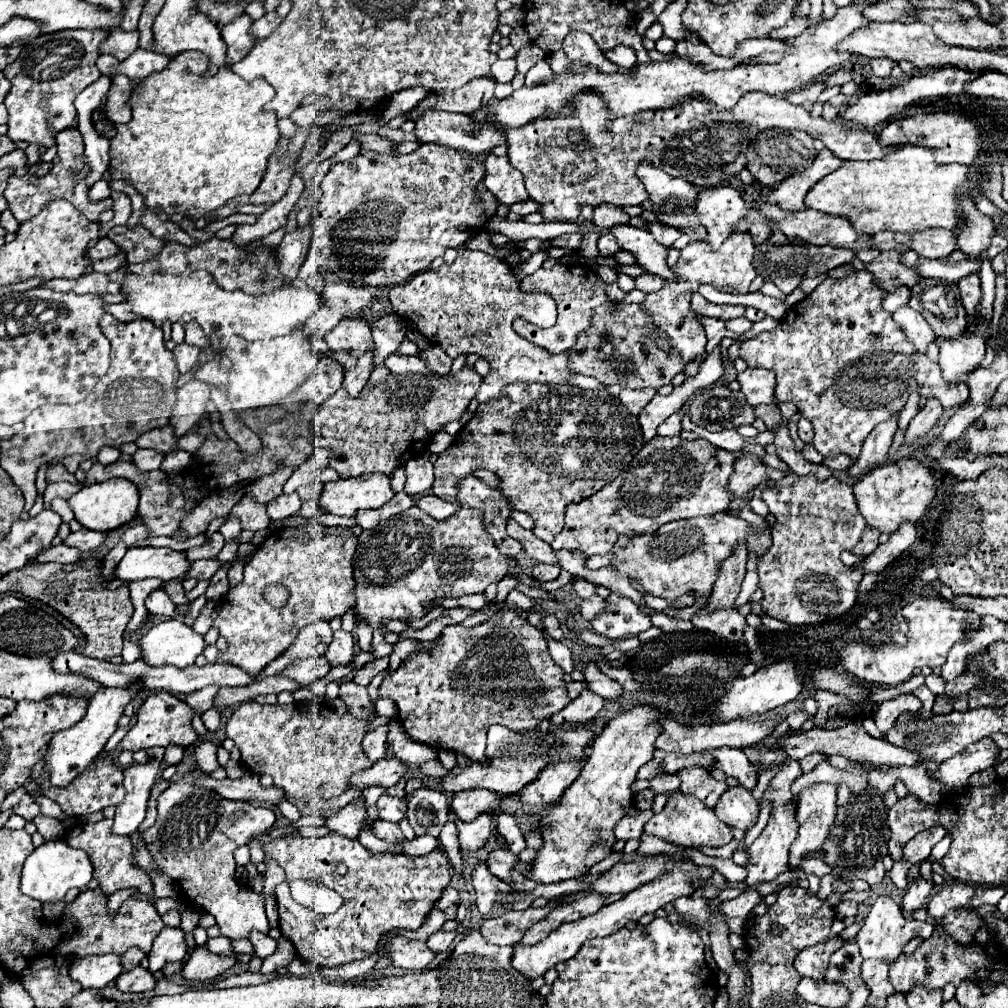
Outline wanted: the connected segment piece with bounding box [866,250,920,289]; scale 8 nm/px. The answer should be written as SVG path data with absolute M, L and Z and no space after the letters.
M886 250L866 266L866 270L880 280L882 288L884 288L884 282L888 282L890 278L896 284L902 284L910 289L919 282L920 276L917 275L916 270L900 262L900 254L902 254L900 250Z

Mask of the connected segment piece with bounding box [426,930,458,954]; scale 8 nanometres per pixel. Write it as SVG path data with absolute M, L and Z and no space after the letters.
M438 930L436 934L432 934L428 940L426 940L426 944L428 944L428 948L432 948L432 952L444 952L452 942L454 942L454 938L456 938L458 934L456 932L444 932L444 930Z

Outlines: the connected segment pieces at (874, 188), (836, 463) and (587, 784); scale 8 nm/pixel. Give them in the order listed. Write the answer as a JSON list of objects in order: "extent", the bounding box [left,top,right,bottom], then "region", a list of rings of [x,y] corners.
[{"extent":[806,144,978,234],"region":[[[906,144],[898,148],[896,152],[870,162],[852,162],[844,160],[842,166],[836,172],[830,172],[818,184],[808,192],[806,204],[808,208],[846,216],[852,220],[854,228],[866,234],[876,234],[880,230],[892,230],[892,232],[918,232],[926,228],[946,228],[954,230],[962,220],[958,218],[958,202],[960,196],[970,194],[970,184],[978,182],[978,174],[970,174],[970,166],[964,164],[938,164],[934,160],[932,148],[924,146],[912,146]]]},{"extent":[824,456,856,470],"region":[[[836,456],[836,460],[824,460],[824,466],[832,468],[832,470],[846,470],[854,462],[856,460],[848,460],[848,456]]]},{"extent":[528,704,668,884],"region":[[[636,704],[610,720],[602,734],[596,736],[592,754],[588,756],[580,776],[564,790],[558,806],[544,814],[544,846],[538,850],[528,878],[542,884],[578,878],[580,872],[586,872],[592,864],[602,862],[612,852],[610,848],[616,842],[614,826],[624,816],[622,808],[632,804],[630,784],[636,780],[638,768],[654,754],[654,742],[660,734],[660,724],[656,724],[656,720],[660,720],[660,716],[666,718],[668,712]]]}]

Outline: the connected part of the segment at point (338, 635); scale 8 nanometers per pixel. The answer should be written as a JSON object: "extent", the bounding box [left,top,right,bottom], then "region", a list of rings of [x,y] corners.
{"extent":[326,630,354,666],"region":[[[338,630],[334,632],[334,640],[330,642],[328,650],[326,650],[326,658],[330,662],[330,666],[346,666],[352,662],[354,658],[354,638],[352,634]]]}

